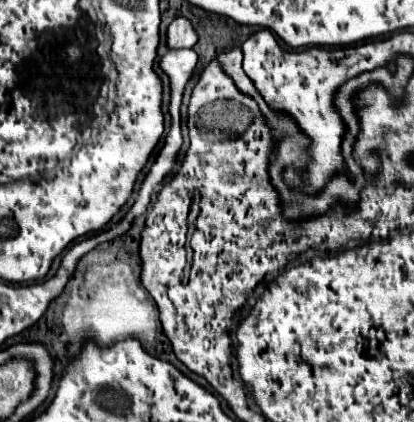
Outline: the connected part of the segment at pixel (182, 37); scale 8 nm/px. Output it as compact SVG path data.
M176 17L168 27L168 47L170 49L184 49L194 47L198 41L198 33L192 27L192 21L186 17Z

